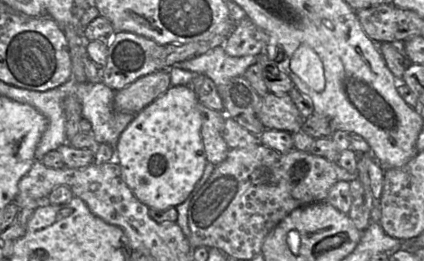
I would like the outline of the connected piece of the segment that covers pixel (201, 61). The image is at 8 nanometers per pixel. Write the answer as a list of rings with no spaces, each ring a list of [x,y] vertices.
[[[221,46],[200,56],[175,63],[173,66],[206,75],[215,83],[222,98],[227,82],[233,77],[244,76],[246,70],[254,64],[257,64],[257,56],[232,57]]]

